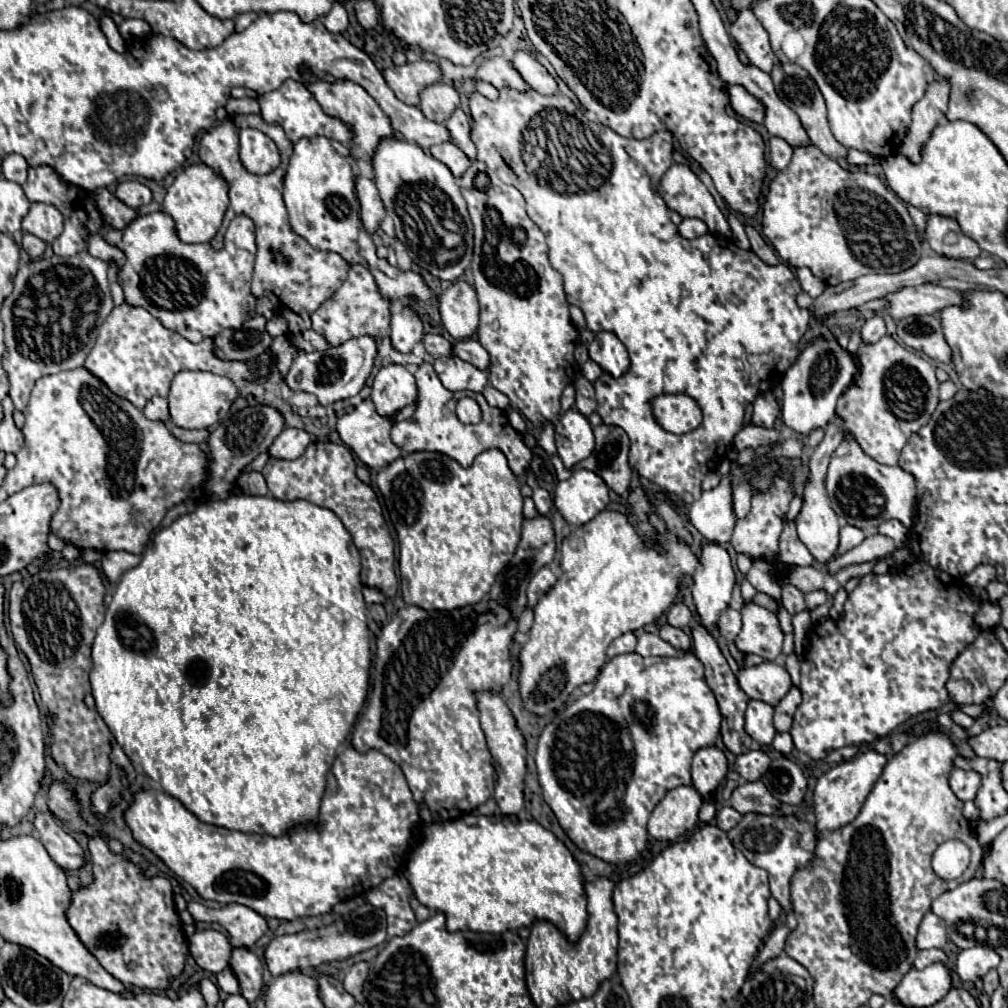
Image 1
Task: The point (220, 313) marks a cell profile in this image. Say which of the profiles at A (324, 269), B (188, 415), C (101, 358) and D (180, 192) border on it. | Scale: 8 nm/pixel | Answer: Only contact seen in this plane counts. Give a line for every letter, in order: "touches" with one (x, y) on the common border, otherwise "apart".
A: touches (252, 274)
B: apart
C: touches (166, 326)
D: touches (176, 231)

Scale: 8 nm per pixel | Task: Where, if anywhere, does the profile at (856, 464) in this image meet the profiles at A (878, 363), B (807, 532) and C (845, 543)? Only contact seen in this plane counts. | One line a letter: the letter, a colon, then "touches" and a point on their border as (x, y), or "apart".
A: touches (868, 454)
B: touches (830, 503)
C: touches (855, 526)

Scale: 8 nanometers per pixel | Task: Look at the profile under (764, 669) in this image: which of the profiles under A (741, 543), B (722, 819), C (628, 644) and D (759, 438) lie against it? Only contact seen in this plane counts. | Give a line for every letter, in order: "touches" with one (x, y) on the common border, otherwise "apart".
A: apart
B: apart
C: apart
D: apart

